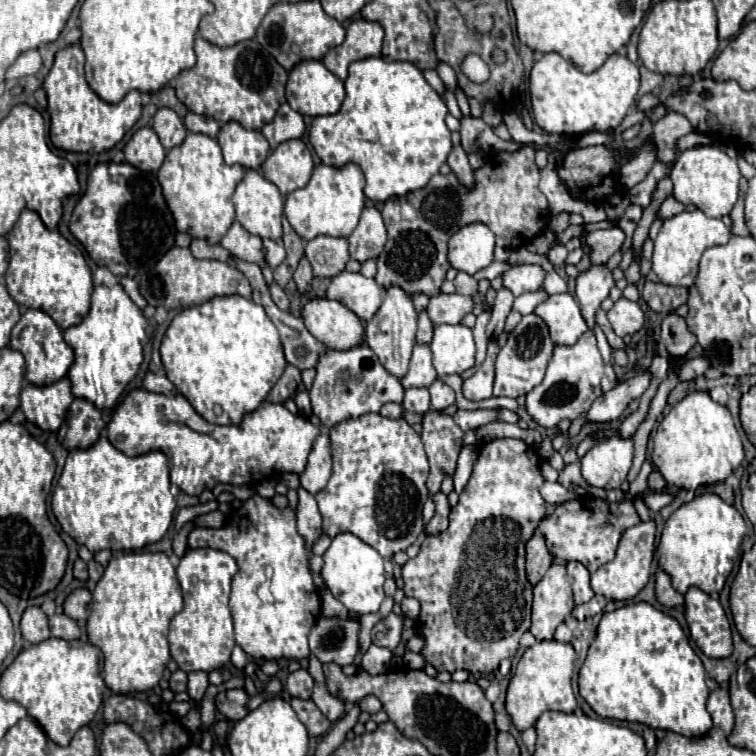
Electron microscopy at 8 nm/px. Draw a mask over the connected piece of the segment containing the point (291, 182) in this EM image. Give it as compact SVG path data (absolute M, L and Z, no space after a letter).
M290 139L280 143L262 167L266 179L286 195L308 183L314 163L308 147L300 139Z

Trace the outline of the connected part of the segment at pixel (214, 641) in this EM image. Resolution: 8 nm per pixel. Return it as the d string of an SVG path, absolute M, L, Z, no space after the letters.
M188 549L186 555L180 559L176 575L184 593L184 609L170 623L168 645L172 659L184 673L208 673L230 661L230 653L236 641L228 597L230 583L236 571L236 561L228 553L216 549Z

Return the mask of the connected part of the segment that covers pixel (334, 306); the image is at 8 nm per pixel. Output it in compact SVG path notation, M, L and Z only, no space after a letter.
M310 299L302 311L306 329L328 349L348 351L362 343L362 321L340 301Z

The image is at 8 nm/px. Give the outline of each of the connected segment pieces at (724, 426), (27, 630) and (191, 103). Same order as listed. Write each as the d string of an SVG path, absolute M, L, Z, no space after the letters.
M688 393L668 411L654 435L652 465L656 471L660 471L668 485L678 489L694 491L702 485L722 483L740 467L742 459L744 449L730 411L712 401L708 393Z
M28 607L22 615L22 621L20 621L20 631L22 631L22 637L36 645L36 643L42 643L50 637L50 629L48 629L48 617L42 613L40 607Z
M198 35L194 51L198 57L196 65L174 79L176 95L188 111L212 117L220 123L236 121L250 131L260 131L274 119L280 103L284 103L284 79L288 73L260 49L256 39L222 49Z

